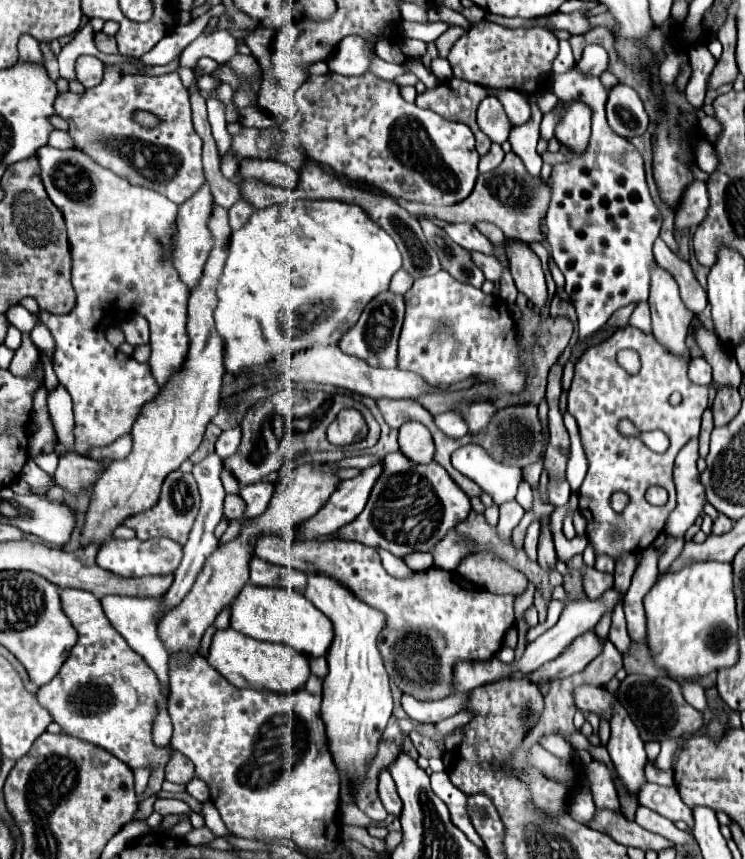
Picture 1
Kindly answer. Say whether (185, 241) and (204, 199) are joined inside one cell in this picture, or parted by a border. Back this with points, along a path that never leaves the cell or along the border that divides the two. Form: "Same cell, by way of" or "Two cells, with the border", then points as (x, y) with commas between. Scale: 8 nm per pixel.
Same cell, by way of (195, 220)

